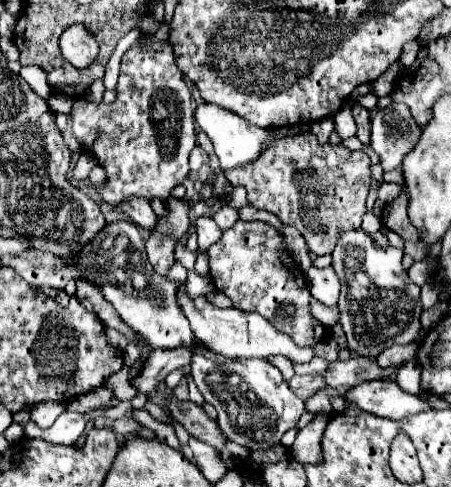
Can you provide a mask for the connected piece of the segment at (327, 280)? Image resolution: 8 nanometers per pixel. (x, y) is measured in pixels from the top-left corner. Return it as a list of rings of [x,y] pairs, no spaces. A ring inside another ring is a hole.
[[[310,267],[306,271],[306,285],[312,293],[314,299],[322,301],[324,305],[336,305],[338,303],[338,293],[340,293],[340,281],[338,275],[334,273],[332,267]]]

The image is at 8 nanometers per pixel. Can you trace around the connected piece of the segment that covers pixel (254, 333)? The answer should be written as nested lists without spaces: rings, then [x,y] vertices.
[[[180,283],[180,287],[178,287],[178,305],[180,305],[182,313],[186,315],[186,319],[190,321],[194,337],[198,341],[202,341],[214,353],[220,353],[226,357],[260,357],[260,359],[268,359],[270,355],[280,353],[296,363],[308,363],[314,357],[310,347],[306,347],[306,349],[296,347],[294,341],[286,333],[276,331],[258,313],[242,313],[234,307],[220,309],[220,307],[214,307],[212,303],[208,303],[206,297],[190,299],[190,295],[186,293],[186,283]]]

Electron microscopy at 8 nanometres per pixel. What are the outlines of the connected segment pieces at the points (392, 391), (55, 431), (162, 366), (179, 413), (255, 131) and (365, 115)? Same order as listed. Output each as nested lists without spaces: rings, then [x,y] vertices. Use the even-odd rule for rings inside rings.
[[[370,381],[358,387],[348,389],[344,399],[368,413],[402,419],[406,415],[414,415],[420,411],[428,411],[430,405],[418,395],[410,395],[402,391],[394,381]]]
[[[64,411],[52,427],[41,430],[32,421],[24,427],[25,436],[28,438],[46,439],[52,445],[74,445],[74,441],[82,435],[86,427],[86,417],[74,411]]]
[[[178,347],[178,349],[154,349],[148,355],[148,361],[142,369],[142,373],[134,379],[134,387],[140,393],[156,391],[158,383],[164,381],[164,377],[180,367],[186,367],[190,363],[190,357],[194,355],[194,347]]]
[[[168,395],[168,399],[170,399],[168,411],[174,415],[176,421],[180,421],[186,427],[186,431],[192,437],[196,437],[220,451],[224,449],[226,437],[220,433],[220,427],[208,419],[208,415],[204,413],[202,407],[194,405],[192,401],[178,401],[174,395]]]
[[[202,103],[196,107],[196,113],[194,113],[200,129],[212,139],[214,143],[214,153],[218,155],[218,161],[220,161],[220,167],[222,171],[228,171],[228,169],[236,169],[236,167],[242,167],[250,161],[254,161],[254,157],[258,157],[262,153],[262,149],[266,149],[266,145],[270,141],[278,141],[282,137],[290,137],[296,133],[296,129],[288,129],[288,127],[280,127],[280,129],[262,129],[262,127],[256,127],[256,125],[250,125],[246,123],[242,117],[226,111],[226,109],[220,109],[216,105],[208,105],[208,103]]]
[[[354,105],[354,107],[352,107],[352,113],[354,113],[356,125],[358,125],[356,137],[358,137],[364,145],[370,145],[370,111],[364,109],[362,105]]]

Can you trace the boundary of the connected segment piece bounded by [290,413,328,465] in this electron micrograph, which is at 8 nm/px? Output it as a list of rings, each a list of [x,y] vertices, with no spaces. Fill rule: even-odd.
[[[316,413],[314,421],[310,425],[306,425],[304,429],[300,429],[300,433],[290,449],[290,455],[298,463],[316,465],[318,461],[322,461],[322,433],[324,433],[326,425],[328,425],[328,417]]]

